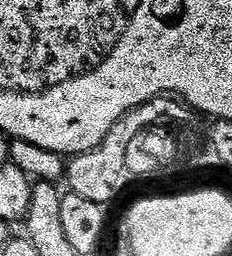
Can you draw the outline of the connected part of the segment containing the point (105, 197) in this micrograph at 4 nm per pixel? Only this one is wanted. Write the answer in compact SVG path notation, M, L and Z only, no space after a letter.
M141 106L128 111L125 117L121 117L117 121L117 125L113 125L113 129L109 129L109 133L103 138L101 145L97 145L91 151L74 156L68 162L65 183L71 186L68 187L70 194L86 197L89 201L111 205L111 202L126 189L127 182L132 182L133 179L129 167L126 165L126 153L133 137L149 126L147 110L146 106Z

